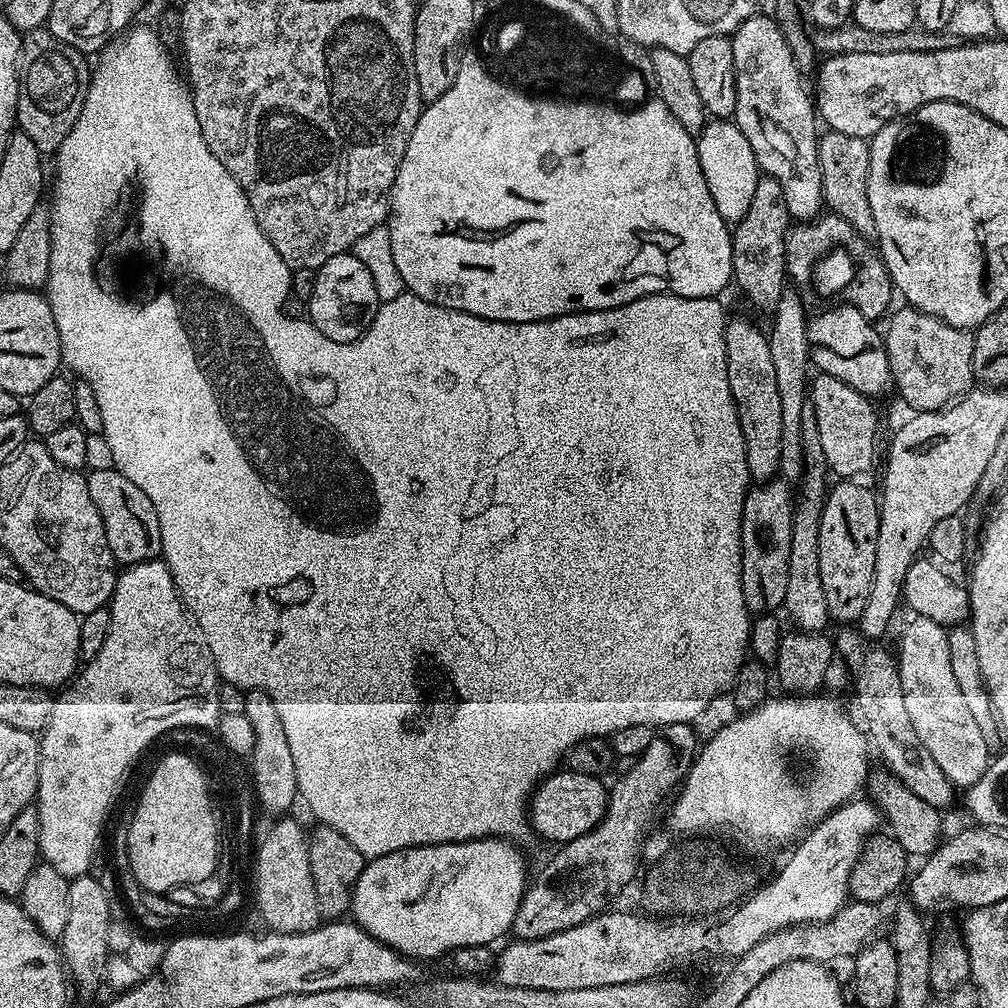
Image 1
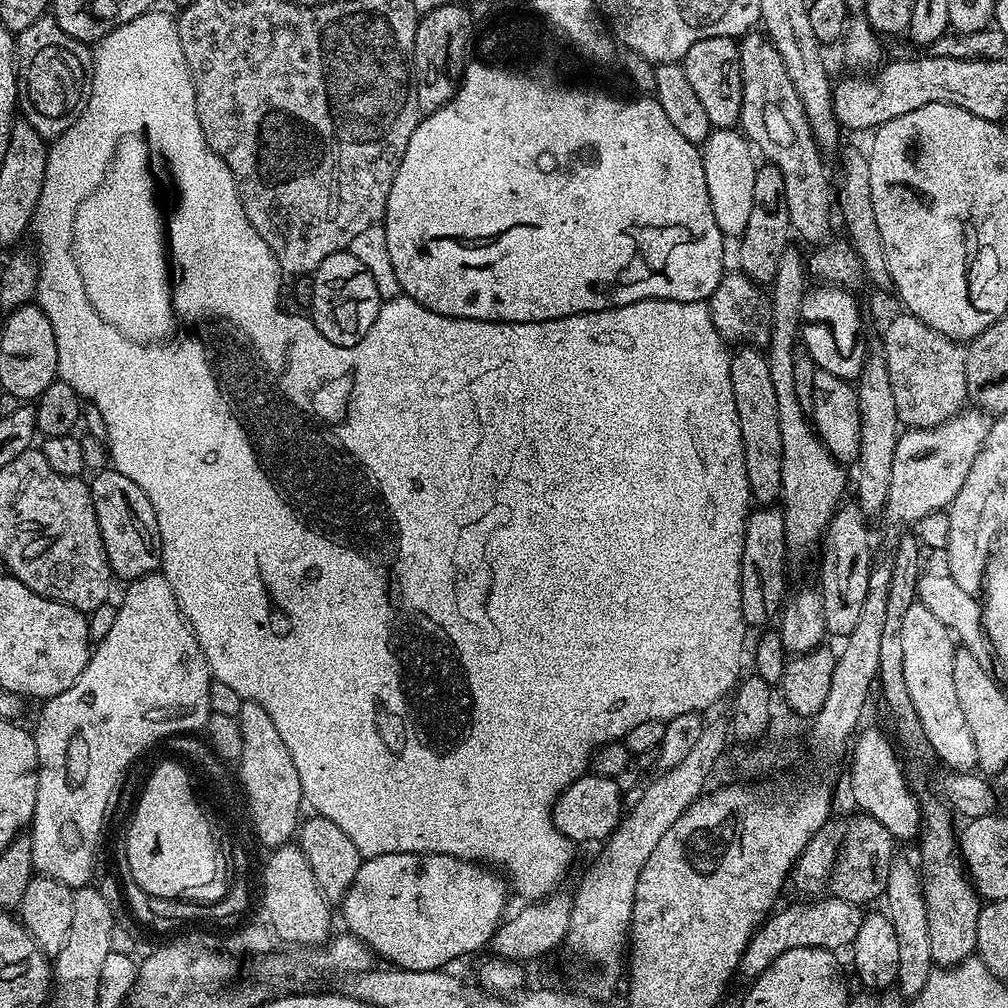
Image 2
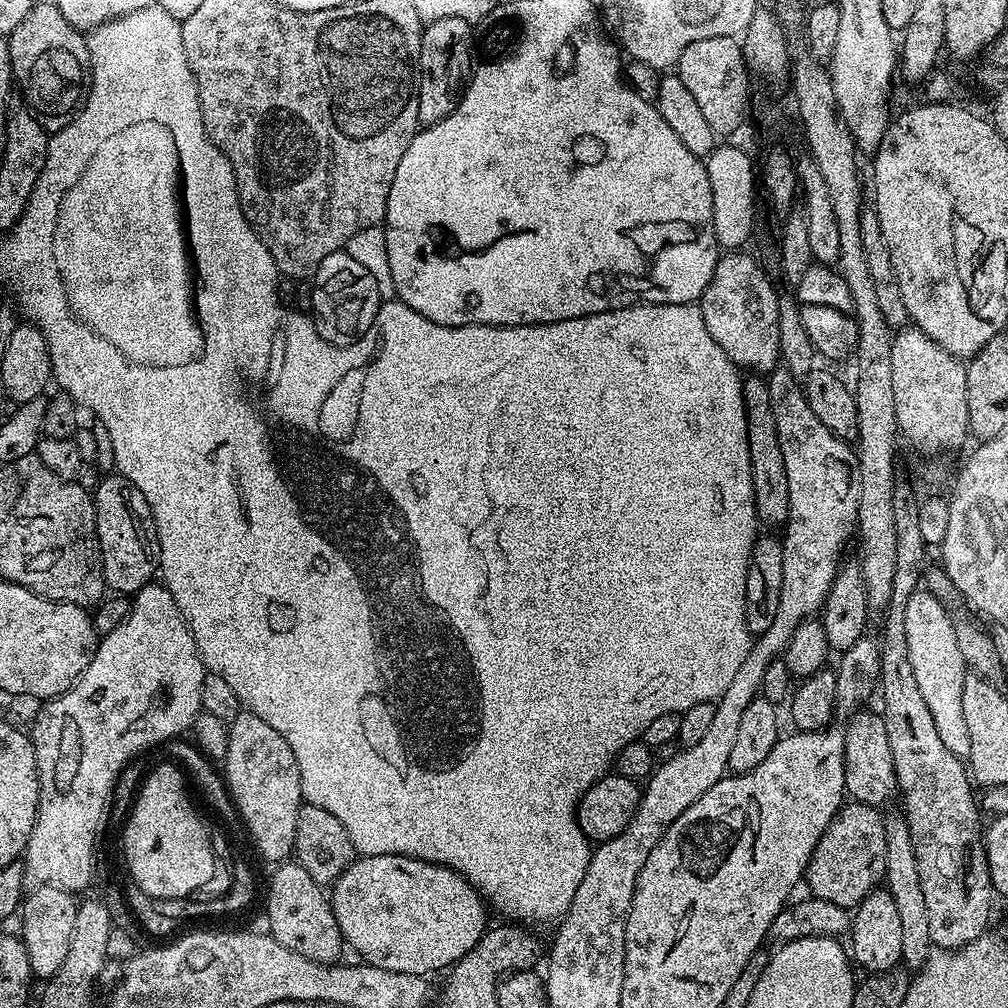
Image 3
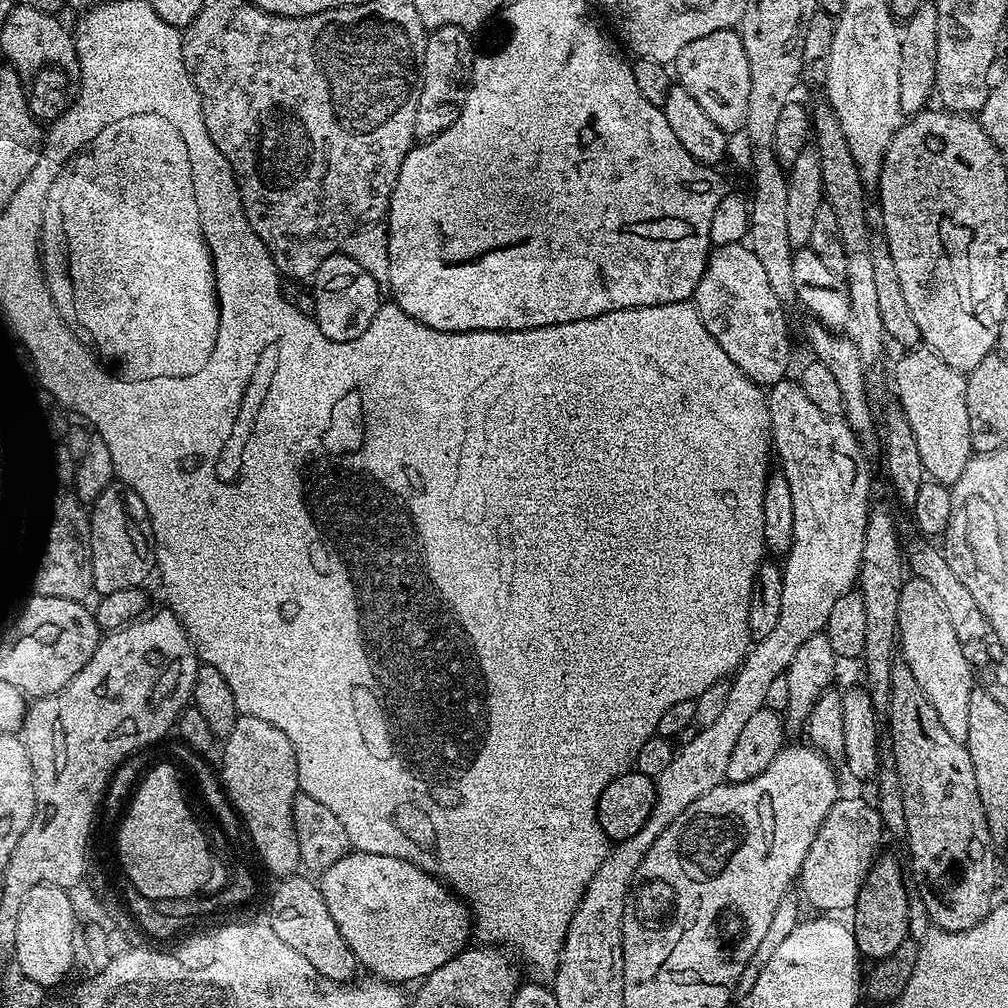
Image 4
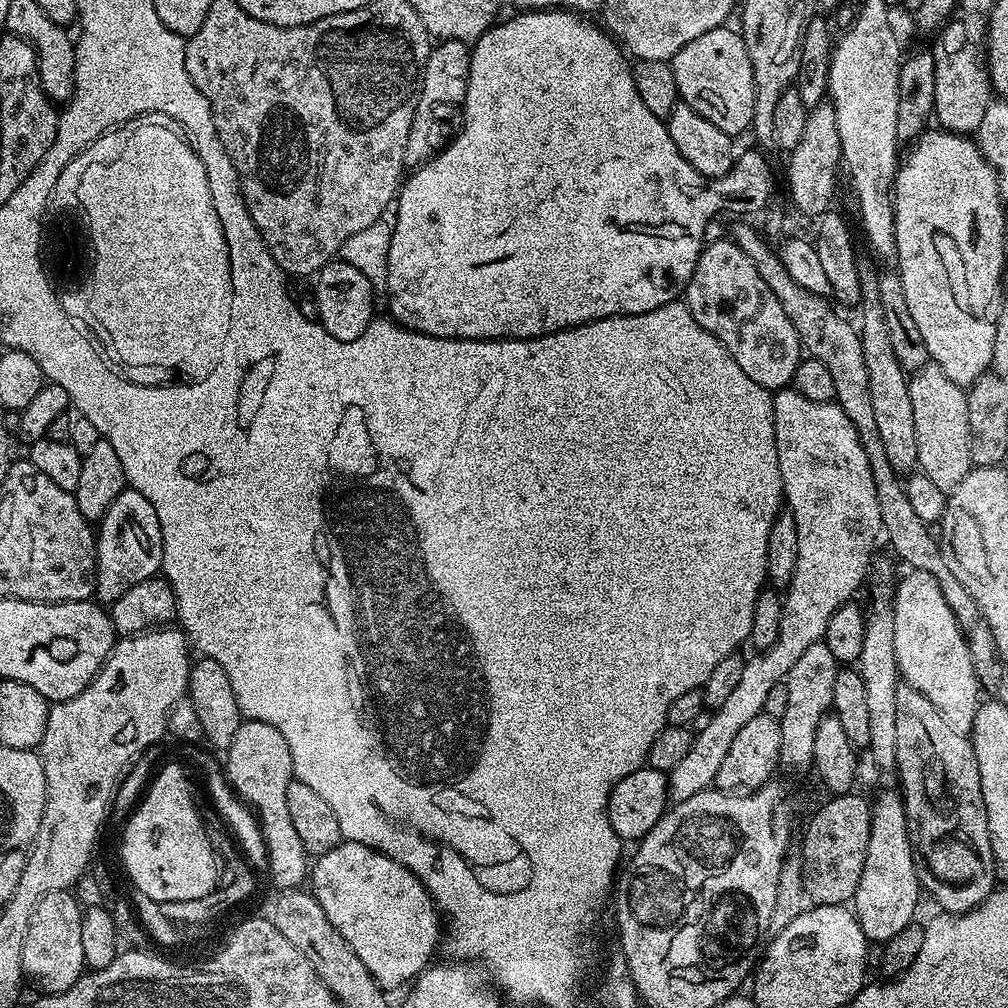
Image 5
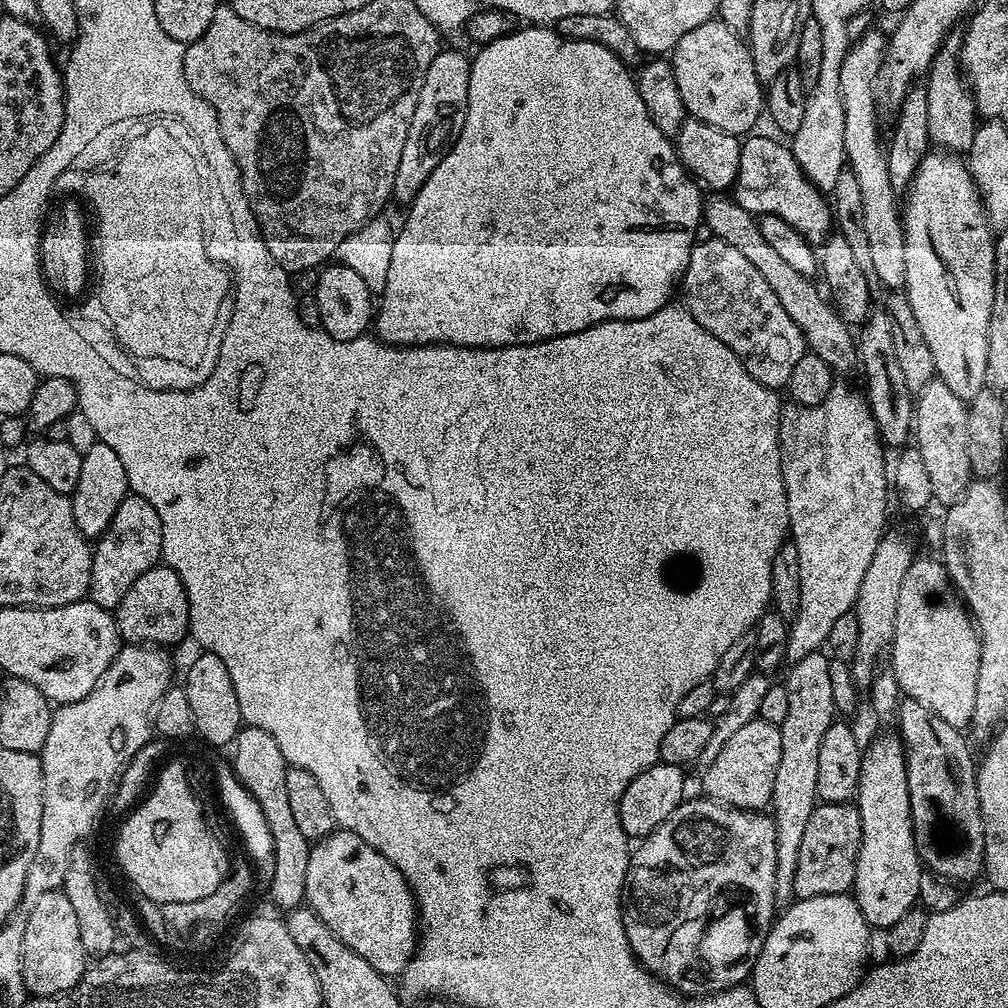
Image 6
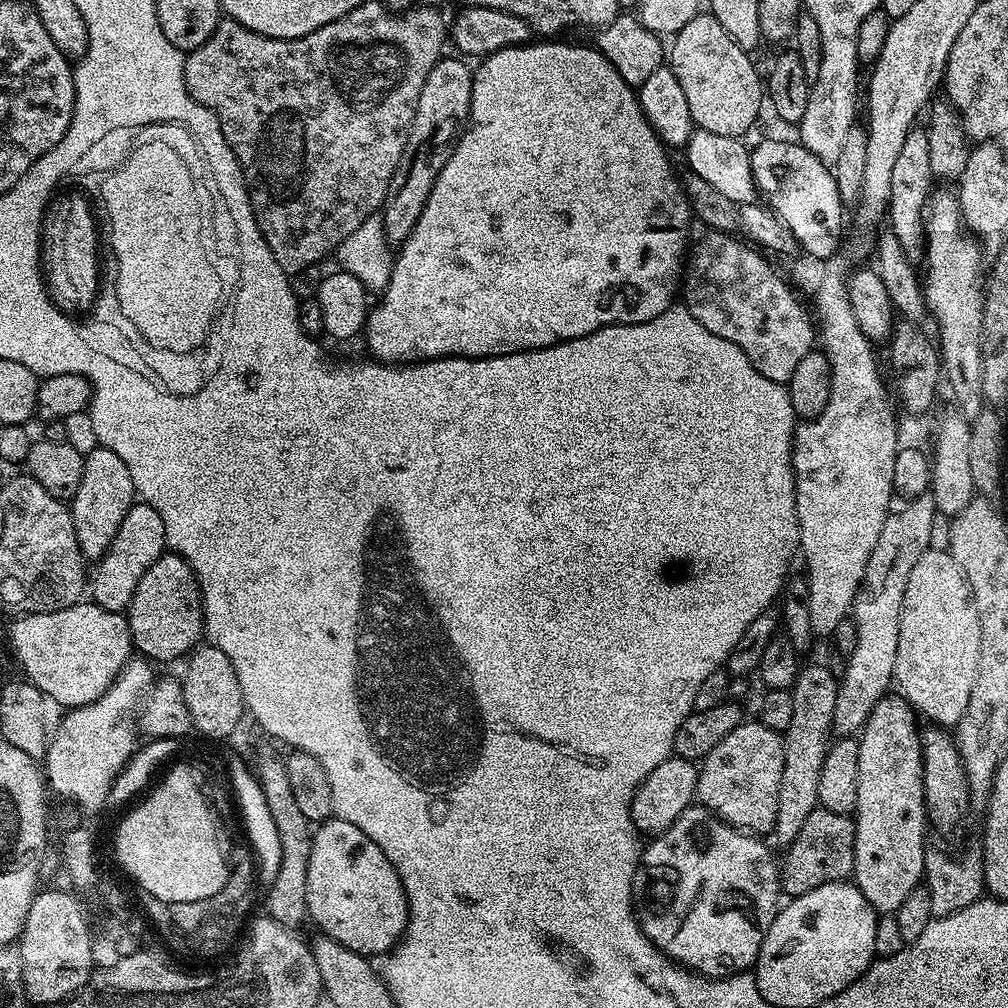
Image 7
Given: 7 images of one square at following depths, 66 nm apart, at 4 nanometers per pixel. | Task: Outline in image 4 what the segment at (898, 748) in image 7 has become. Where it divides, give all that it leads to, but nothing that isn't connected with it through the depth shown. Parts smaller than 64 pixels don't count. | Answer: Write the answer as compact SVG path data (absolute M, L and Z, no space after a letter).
M887 854L881 855L873 860L872 868L866 874L866 882L862 882L862 890L858 894L858 902L855 908L851 909L850 927L854 935L856 935L856 945L860 951L861 957L867 958L869 961L875 962L886 958L898 948L902 946L902 942L909 939L908 934L908 902L910 893L904 885L904 876L906 880L906 872L900 869L900 864L892 856Z

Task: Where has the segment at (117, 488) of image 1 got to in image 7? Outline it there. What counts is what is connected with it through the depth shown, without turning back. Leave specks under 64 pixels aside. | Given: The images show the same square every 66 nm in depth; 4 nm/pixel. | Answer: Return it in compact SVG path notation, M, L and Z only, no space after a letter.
M143 502L133 503L122 518L109 548L95 561L96 569L93 572L91 569L91 603L105 608L108 612L123 613L134 598L134 590L138 590L138 582L142 582L142 574L146 574L146 570L150 570L150 566L154 566L154 562L158 562L158 558L165 555L165 552L166 530L158 510Z

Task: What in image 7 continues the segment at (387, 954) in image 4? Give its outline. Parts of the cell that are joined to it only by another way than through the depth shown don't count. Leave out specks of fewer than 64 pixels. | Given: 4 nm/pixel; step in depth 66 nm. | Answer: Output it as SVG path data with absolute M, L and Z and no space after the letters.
M329 818L311 833L311 837L305 880L306 912L310 920L312 916L323 935L365 958L383 957L391 952L400 943L408 924L408 898L404 895L404 887L395 866L374 842L370 842L370 838L366 838L366 834L362 834L362 830L350 826L350 822L345 820Z

